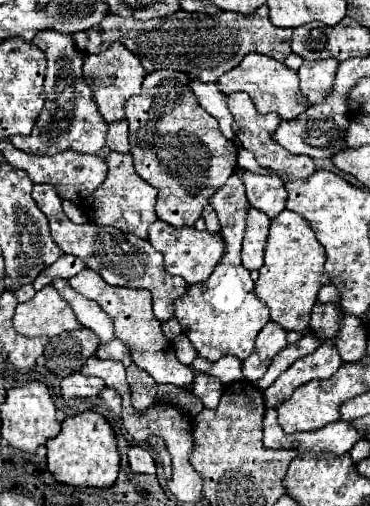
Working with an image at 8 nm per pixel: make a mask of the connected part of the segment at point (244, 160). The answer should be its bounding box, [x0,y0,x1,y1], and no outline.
[238,149,270,175]

